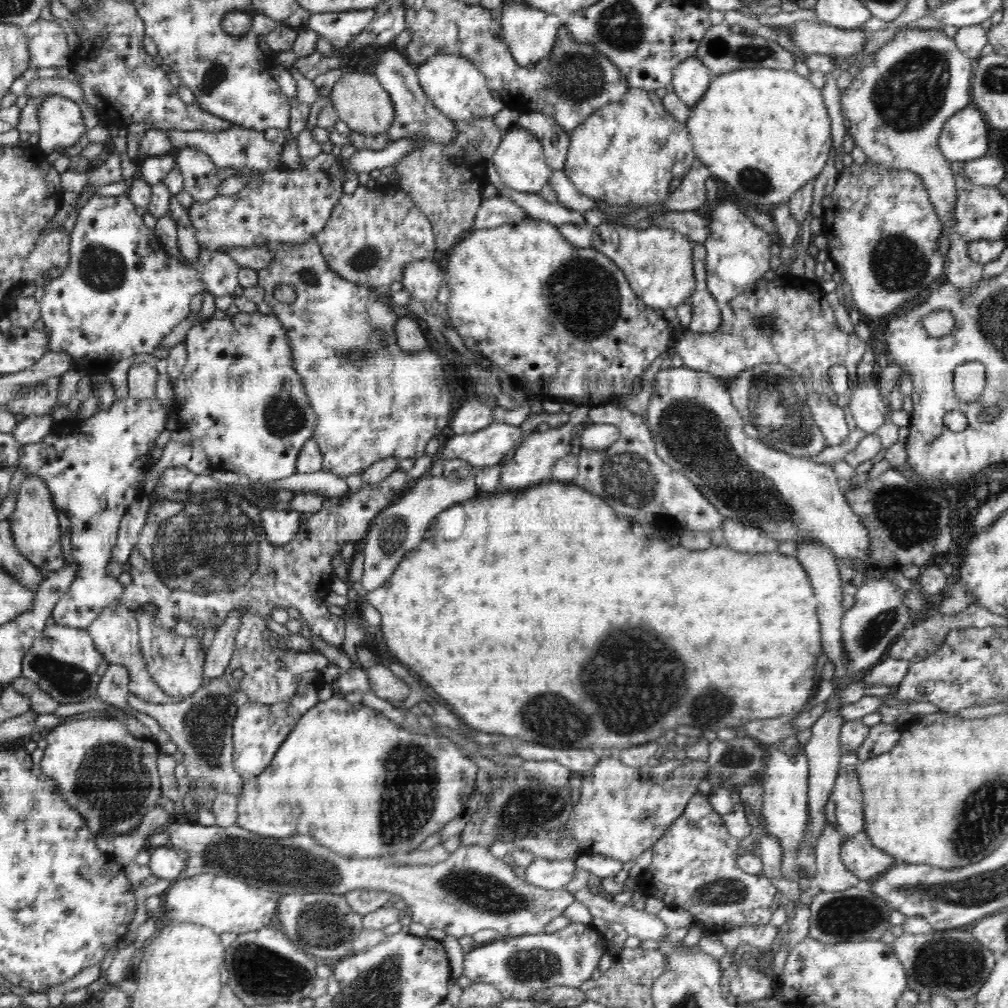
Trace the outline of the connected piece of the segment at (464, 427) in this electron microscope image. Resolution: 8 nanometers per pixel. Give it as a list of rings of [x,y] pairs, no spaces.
[[[474,396],[457,410],[448,426],[449,433],[454,435],[471,433],[486,428],[494,422],[493,410],[490,406],[482,404],[477,396]]]

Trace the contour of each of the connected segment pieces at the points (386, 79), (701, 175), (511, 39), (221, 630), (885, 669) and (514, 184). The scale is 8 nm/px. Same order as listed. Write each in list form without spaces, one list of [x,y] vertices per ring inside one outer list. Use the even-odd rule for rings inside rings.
[[[399,50],[373,51],[375,55],[374,73],[380,84],[388,91],[395,106],[394,120],[388,128],[387,136],[391,140],[409,138],[422,134],[436,143],[449,143],[456,138],[456,127],[444,113],[440,112],[434,103],[426,96],[417,77],[417,67],[408,62],[407,55]]]
[[[696,158],[688,172],[683,175],[681,184],[669,194],[661,208],[678,212],[706,211],[706,180],[710,177],[713,176],[708,167]]]
[[[503,4],[503,15],[500,19],[501,38],[508,45],[516,64],[522,68],[532,68],[552,52],[558,31],[563,26],[563,18],[527,4]]]
[[[230,612],[224,622],[216,628],[215,637],[207,649],[204,660],[204,680],[224,676],[232,660],[232,652],[236,646],[236,632],[240,628],[242,618],[243,612]]]
[[[886,656],[876,666],[866,671],[861,676],[861,681],[865,687],[874,686],[874,684],[881,684],[882,686],[898,685],[906,676],[910,664],[911,662],[908,660]]]
[[[518,125],[505,132],[499,147],[492,155],[492,163],[505,186],[527,193],[538,193],[544,188],[554,170],[546,162],[540,139]]]

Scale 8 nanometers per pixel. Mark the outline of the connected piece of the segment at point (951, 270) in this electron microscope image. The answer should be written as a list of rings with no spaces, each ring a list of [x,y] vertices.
[[[904,29],[884,43],[874,54],[875,61],[861,68],[857,79],[840,96],[842,116],[845,118],[846,131],[856,146],[865,152],[867,158],[880,167],[896,170],[908,170],[916,173],[923,180],[935,213],[942,221],[943,234],[950,240],[946,258],[946,280],[956,291],[969,291],[977,287],[983,279],[982,264],[968,255],[966,239],[954,229],[952,208],[956,206],[956,179],[949,167],[949,161],[940,152],[939,136],[947,120],[956,112],[972,105],[971,76],[972,59],[961,51],[955,40],[948,37],[941,29]]]

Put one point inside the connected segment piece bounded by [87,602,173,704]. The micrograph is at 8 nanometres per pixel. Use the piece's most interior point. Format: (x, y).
(115, 633)

